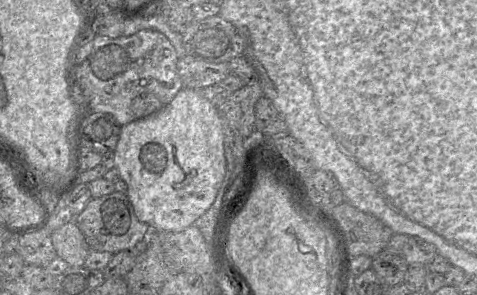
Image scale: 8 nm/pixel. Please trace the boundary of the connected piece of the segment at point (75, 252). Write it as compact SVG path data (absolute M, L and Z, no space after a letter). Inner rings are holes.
M74 220L51 231L50 235L57 257L70 266L84 266L90 248Z

